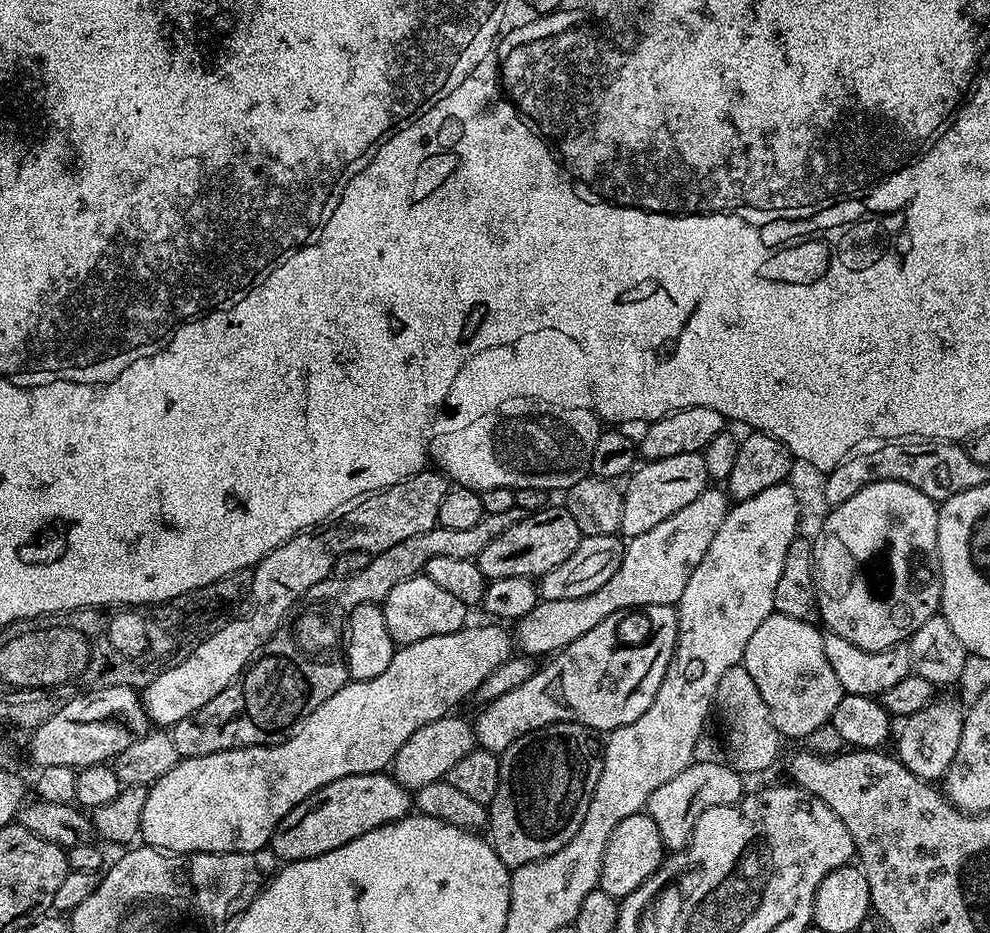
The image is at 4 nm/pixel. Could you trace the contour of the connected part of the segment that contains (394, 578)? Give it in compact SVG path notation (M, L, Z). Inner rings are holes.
M515 511L506 514L485 514L475 526L466 530L446 530L442 527L434 527L426 530L426 534L414 534L414 538L406 538L406 542L398 542L390 546L390 550L382 550L375 553L369 559L368 564L358 574L341 579L340 584L335 585L338 594L342 594L342 603L351 610L360 604L380 604L398 582L421 573L424 564L430 558L462 558L471 560L479 556L480 551L488 545L502 530L506 530L515 524L518 519ZM409 550L409 552L407 552Z

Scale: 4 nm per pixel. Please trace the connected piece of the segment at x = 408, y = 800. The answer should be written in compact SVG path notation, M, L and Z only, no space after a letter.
M387 771L354 774L338 778L307 796L274 830L270 841L273 856L284 862L309 860L318 854L338 850L362 834L403 820L414 808L414 796Z

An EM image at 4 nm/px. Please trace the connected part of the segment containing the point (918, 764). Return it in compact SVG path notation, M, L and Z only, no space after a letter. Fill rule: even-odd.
M933 699L931 704L907 717L901 723L904 724L901 728L899 725L898 735L895 737L895 755L918 779L925 782L939 781L947 774L950 762L954 762L954 754L958 754L958 742L964 729L965 713L962 708L960 712L954 701L940 699Z

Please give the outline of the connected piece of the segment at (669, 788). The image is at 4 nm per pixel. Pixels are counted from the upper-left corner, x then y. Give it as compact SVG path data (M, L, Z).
M696 760L686 770L674 774L670 782L662 782L662 786L650 794L646 815L652 819L654 826L658 826L658 834L662 834L665 849L669 853L687 849L700 815L714 806L740 803L746 792L744 781L745 777L728 762Z

